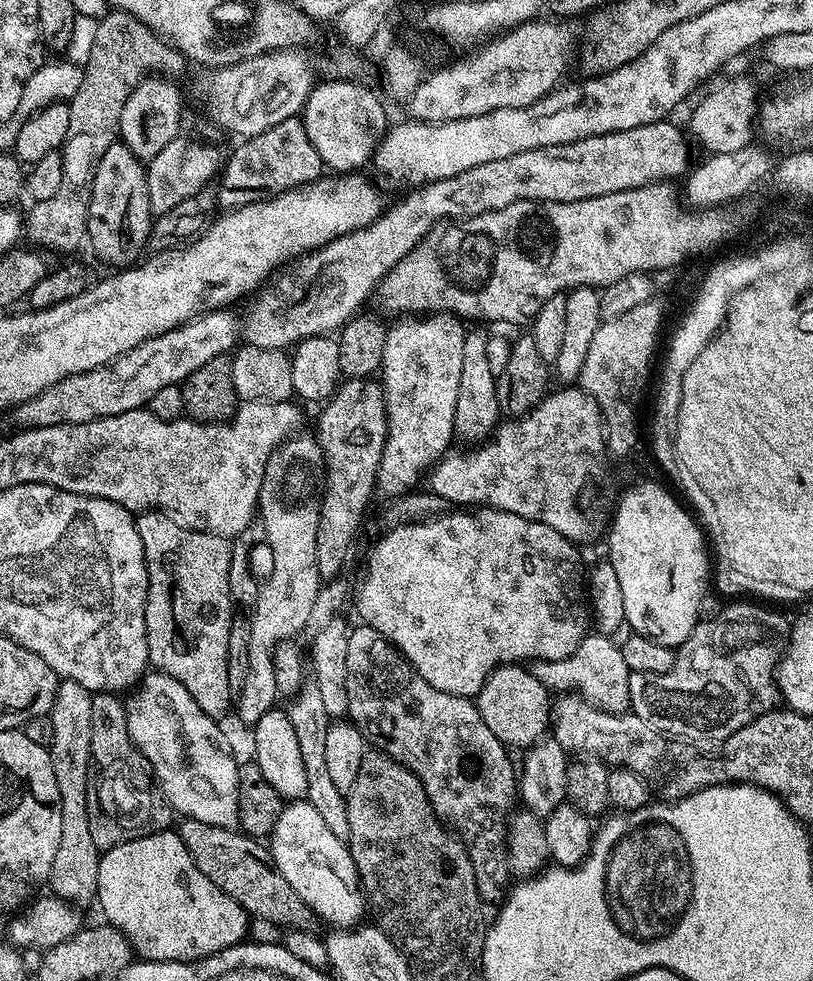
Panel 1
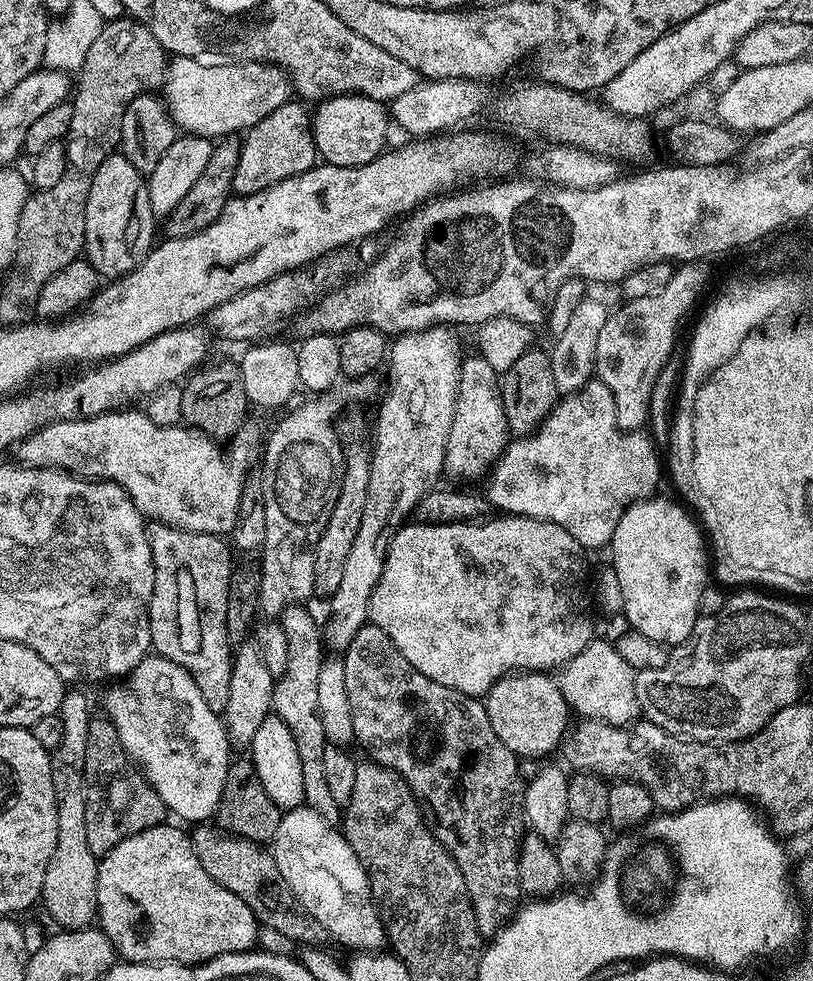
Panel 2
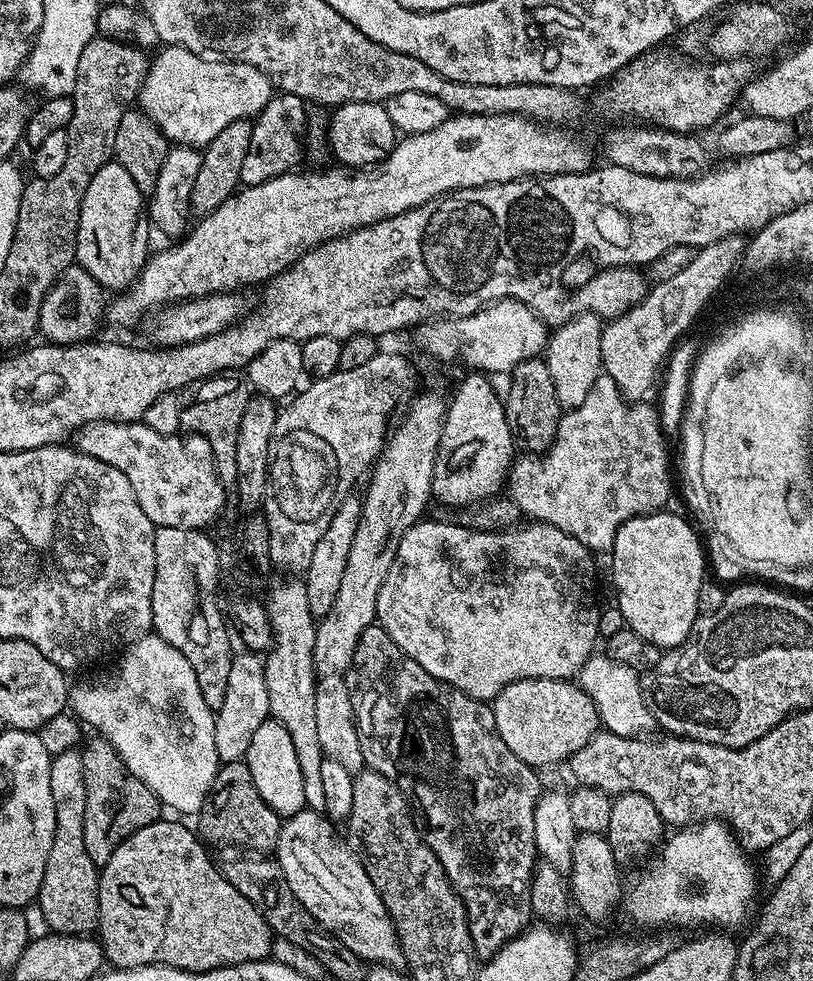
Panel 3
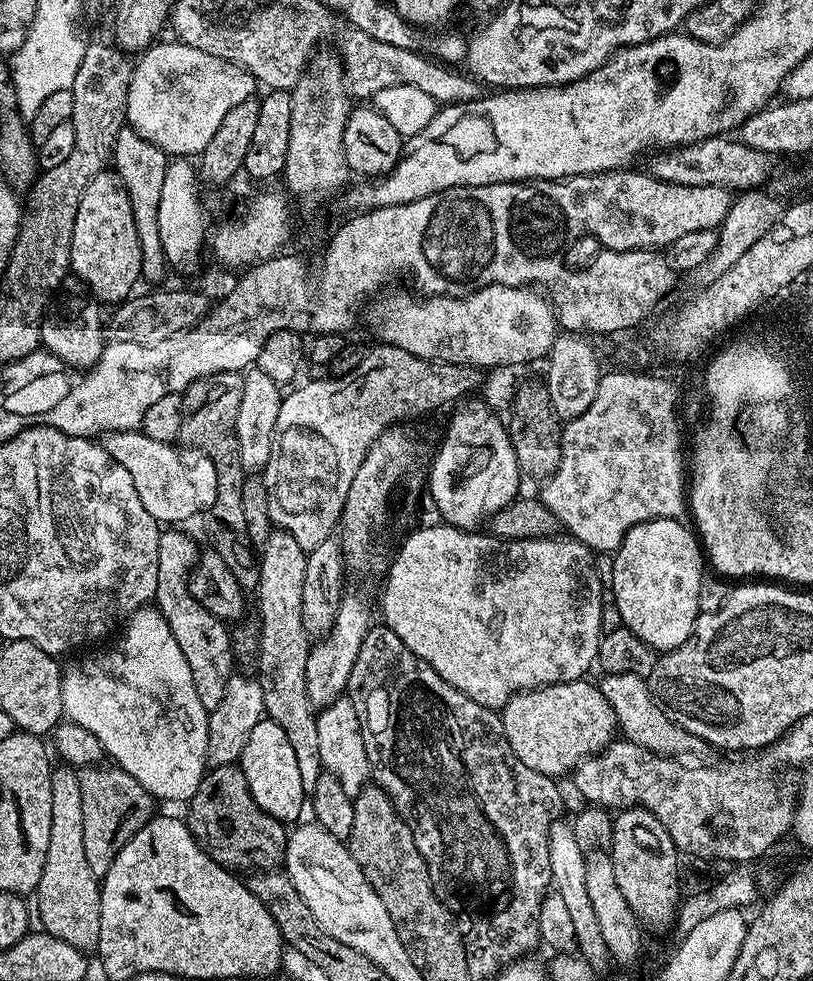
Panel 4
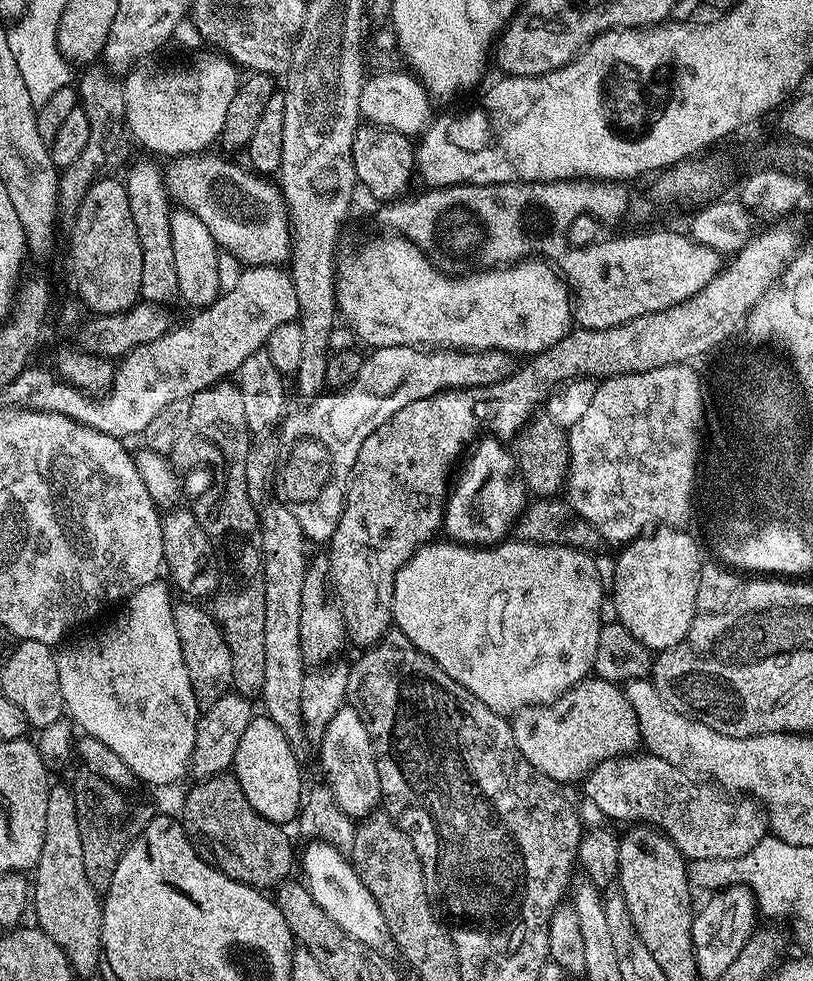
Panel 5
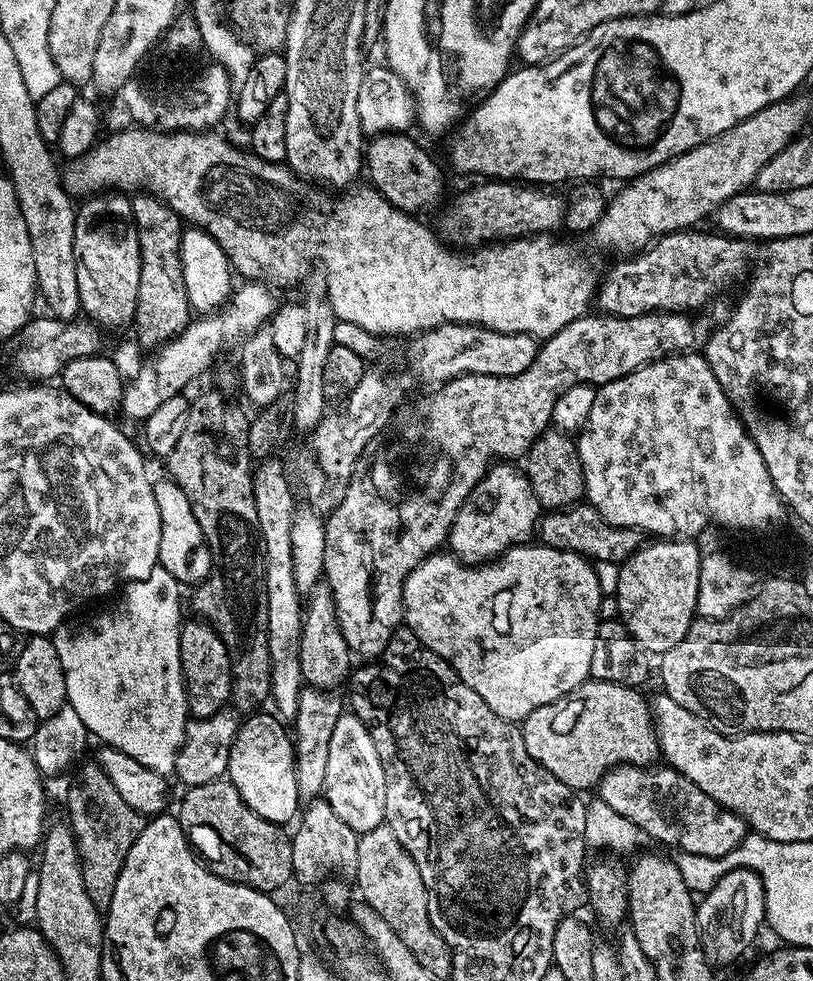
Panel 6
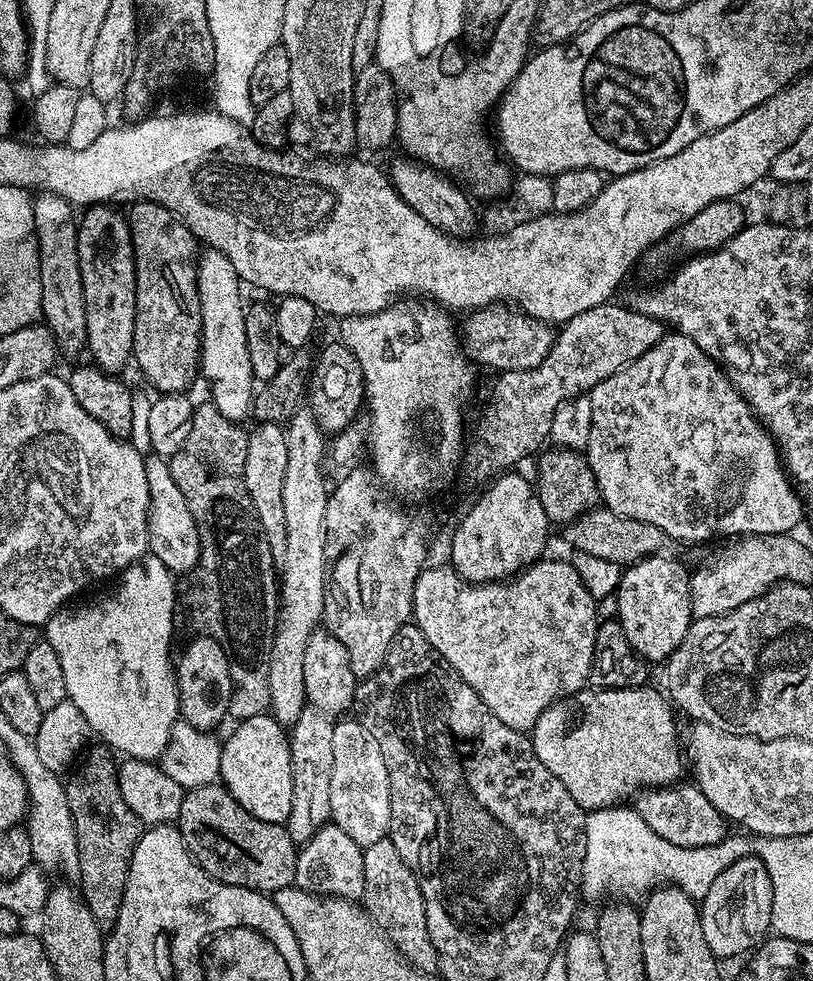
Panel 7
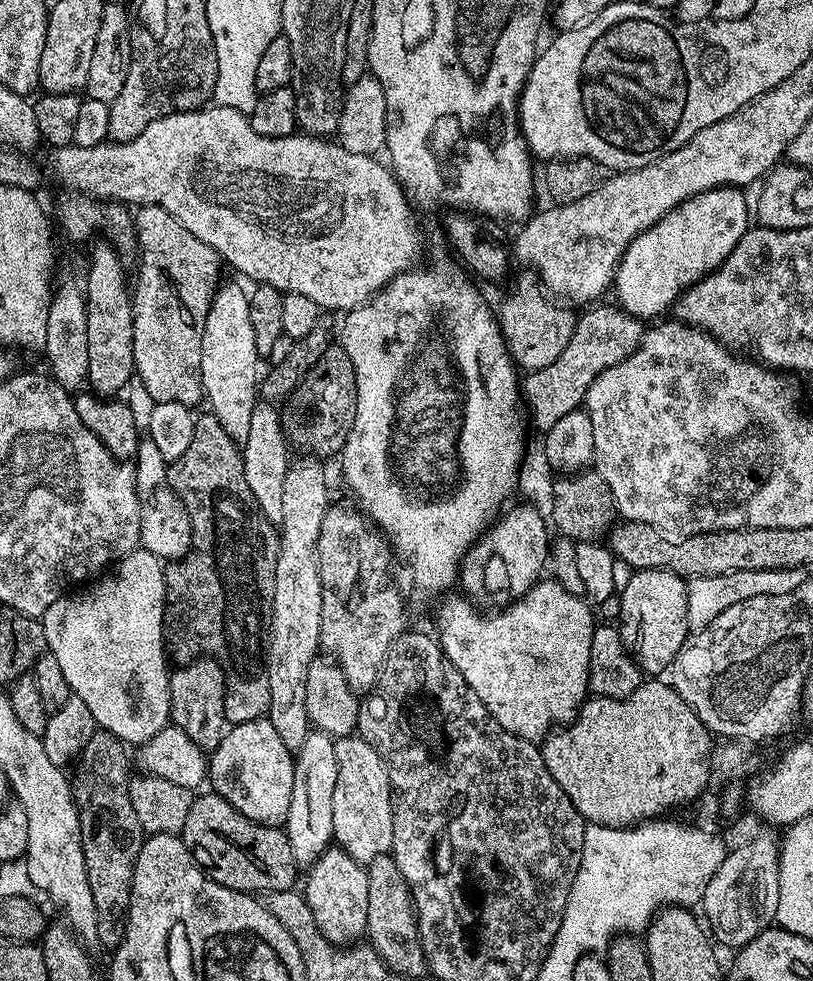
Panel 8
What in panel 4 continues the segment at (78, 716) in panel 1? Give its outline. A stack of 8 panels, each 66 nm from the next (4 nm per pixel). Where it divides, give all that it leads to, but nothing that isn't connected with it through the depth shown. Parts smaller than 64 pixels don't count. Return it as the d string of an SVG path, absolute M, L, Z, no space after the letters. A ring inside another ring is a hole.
M56 766L52 769L50 778L50 847L46 849L46 866L42 866L42 878L38 882L34 893L34 912L38 917L38 924L43 931L49 932L54 938L62 938L62 942L70 942L79 952L92 954L96 952L98 946L98 930L102 930L102 914L100 913L100 886L101 881L90 870L86 862L86 849L82 839L82 786L80 785L80 774L77 769L71 766Z

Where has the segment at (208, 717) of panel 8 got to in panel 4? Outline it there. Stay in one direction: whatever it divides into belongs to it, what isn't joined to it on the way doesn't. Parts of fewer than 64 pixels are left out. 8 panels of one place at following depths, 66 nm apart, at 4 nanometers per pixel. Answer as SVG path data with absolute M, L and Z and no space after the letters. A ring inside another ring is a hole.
M164 530L160 534L158 550L158 586L156 587L155 607L166 618L174 638L178 638L178 646L182 646L182 654L186 654L186 662L190 662L190 674L194 674L194 690L198 690L198 698L209 713L224 700L228 679L234 674L233 637L227 632L225 621L210 614L190 594L188 574L198 563L201 549L187 536L184 530Z

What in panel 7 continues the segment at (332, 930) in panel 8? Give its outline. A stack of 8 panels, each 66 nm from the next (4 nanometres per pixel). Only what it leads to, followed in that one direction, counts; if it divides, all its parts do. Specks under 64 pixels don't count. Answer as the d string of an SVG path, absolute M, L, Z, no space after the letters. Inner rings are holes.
M331 822L317 830L296 853L296 883L295 887L304 892L315 892L321 898L360 898L364 894L364 879L362 878L362 858L364 848L346 830L342 830Z

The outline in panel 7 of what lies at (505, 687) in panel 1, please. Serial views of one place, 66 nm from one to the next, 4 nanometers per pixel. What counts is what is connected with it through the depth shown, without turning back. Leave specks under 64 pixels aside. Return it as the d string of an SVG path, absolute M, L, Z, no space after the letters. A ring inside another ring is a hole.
M588 686L542 710L530 733L534 754L570 790L570 798L580 808L619 805L627 796L635 797L645 788L667 786L686 772L682 744L678 736L676 740L674 705L661 689L660 693L652 687Z

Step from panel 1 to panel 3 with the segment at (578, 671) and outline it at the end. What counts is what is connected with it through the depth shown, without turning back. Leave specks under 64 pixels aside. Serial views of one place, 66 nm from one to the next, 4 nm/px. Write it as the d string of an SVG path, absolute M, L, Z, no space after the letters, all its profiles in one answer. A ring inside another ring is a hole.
M593 654L580 667L578 687L591 698L596 712L600 716L601 725L607 731L619 736L643 737L654 728L652 712L644 700L641 673L630 666L622 666L622 662L614 662L607 654Z

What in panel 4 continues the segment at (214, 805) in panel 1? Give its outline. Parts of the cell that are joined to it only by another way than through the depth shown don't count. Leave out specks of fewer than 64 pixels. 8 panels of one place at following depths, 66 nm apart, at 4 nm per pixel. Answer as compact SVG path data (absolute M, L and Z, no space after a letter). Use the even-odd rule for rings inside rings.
M145 606L138 609L127 621L123 632L124 637L113 648L97 656L88 656L63 669L64 716L90 730L90 734L102 742L107 759L115 767L126 770L130 778L138 778L138 782L142 782L144 789L157 801L187 802L198 790L210 764L209 712L202 706L198 690L194 690L194 674L190 674L190 662L186 662L186 654L182 654L182 646L178 646L178 638L174 638L159 608Z

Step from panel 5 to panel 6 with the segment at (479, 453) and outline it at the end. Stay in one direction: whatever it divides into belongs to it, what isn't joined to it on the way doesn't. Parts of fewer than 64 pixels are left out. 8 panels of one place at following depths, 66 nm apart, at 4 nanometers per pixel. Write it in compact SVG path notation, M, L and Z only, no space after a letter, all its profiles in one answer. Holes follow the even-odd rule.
M496 462L462 502L446 544L463 564L486 564L517 544L529 543L541 517L542 509L528 477L515 463Z

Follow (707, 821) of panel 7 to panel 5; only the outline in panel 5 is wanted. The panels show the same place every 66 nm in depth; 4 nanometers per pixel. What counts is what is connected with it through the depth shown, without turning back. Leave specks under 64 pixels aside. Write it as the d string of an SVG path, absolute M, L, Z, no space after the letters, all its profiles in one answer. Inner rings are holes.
M629 754L610 758L588 773L582 781L583 795L590 802L597 804L598 810L602 810L602 814L609 821L632 820L628 822L639 822L641 825L657 828L670 838L670 842L674 842L676 849L689 861L742 858L750 854L750 850L754 850L758 842L762 842L762 838L769 831L769 826L764 809L755 800L737 798L711 782L701 782L683 768L657 756L640 755Z

